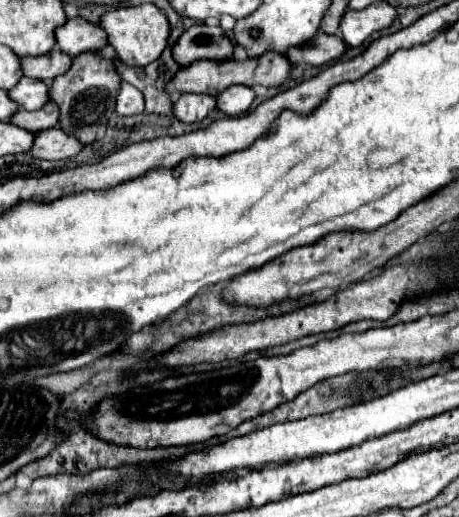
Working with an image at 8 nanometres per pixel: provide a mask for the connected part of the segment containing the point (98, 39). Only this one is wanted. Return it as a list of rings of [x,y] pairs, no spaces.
[[[71,18],[55,30],[55,40],[61,52],[77,56],[81,52],[97,52],[107,46],[107,34],[83,18]]]

